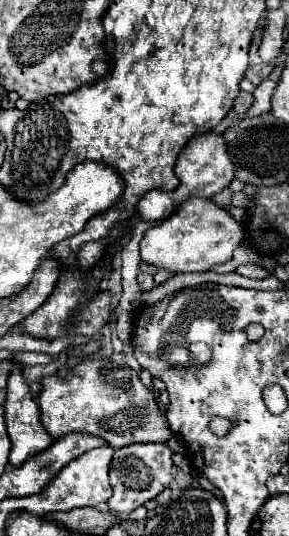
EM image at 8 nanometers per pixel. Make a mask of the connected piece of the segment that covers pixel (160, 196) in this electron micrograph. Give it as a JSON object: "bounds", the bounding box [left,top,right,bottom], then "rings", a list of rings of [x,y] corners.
{"bounds":[137,189,175,221],"rings":[[[151,189],[151,193],[145,193],[137,205],[137,213],[143,221],[163,219],[173,209],[175,209],[175,203],[173,203],[171,195],[163,189]]]}

